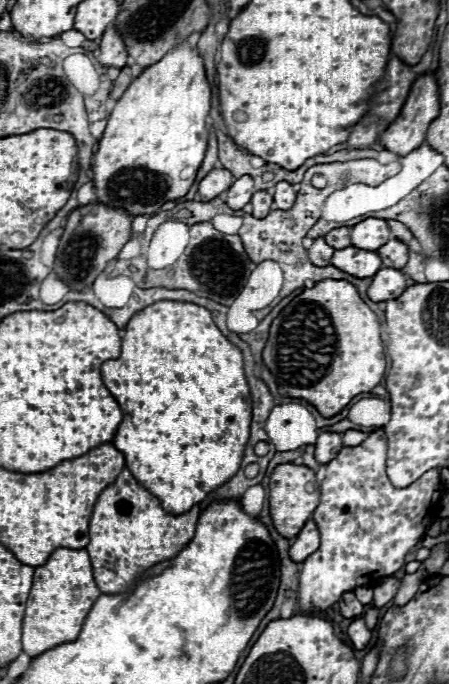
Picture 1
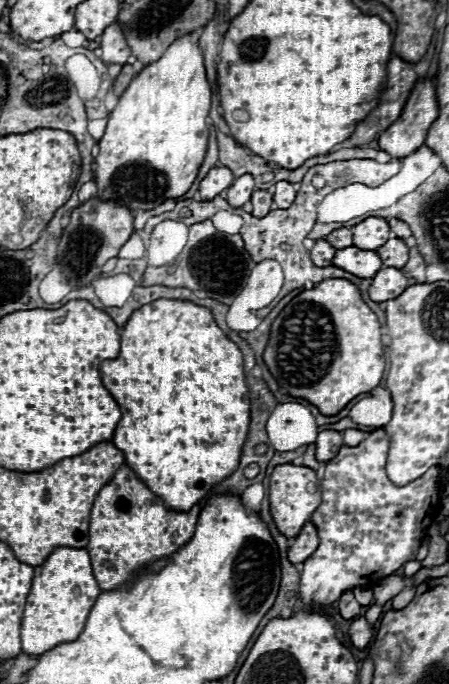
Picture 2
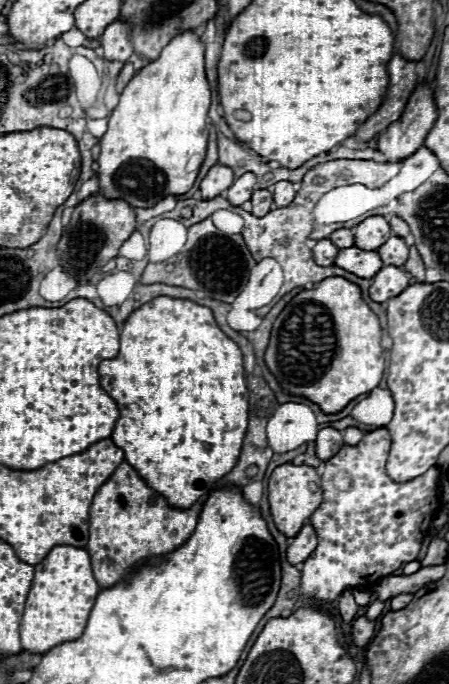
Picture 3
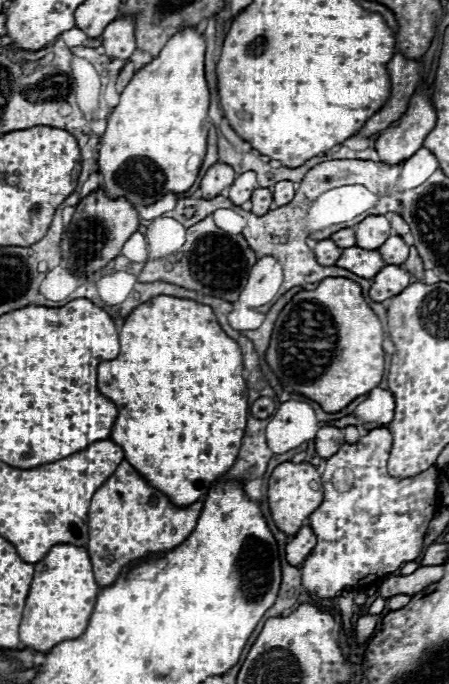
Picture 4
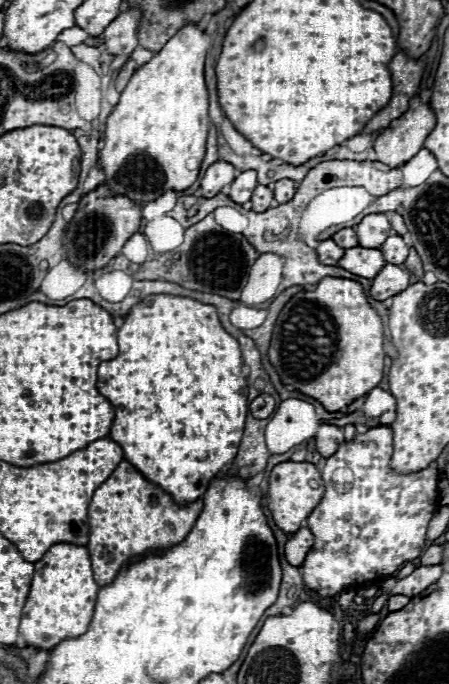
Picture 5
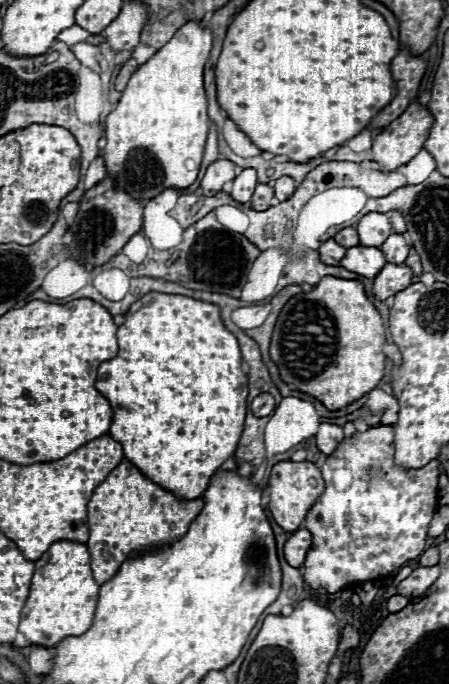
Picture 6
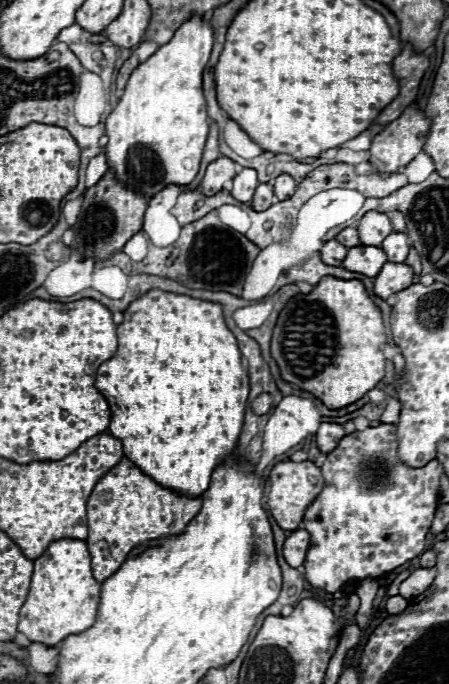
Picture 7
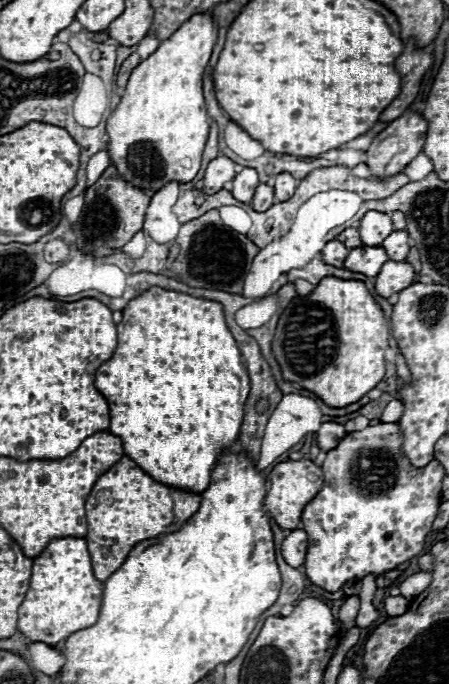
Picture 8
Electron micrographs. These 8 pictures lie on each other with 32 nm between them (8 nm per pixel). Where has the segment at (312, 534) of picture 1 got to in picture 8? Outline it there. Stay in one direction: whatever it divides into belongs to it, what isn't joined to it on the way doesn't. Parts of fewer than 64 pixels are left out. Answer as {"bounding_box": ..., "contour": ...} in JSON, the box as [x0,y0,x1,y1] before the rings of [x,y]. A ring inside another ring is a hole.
{"bounding_box":[282,530,308,568],"contour":[[[294,530],[286,540],[282,542],[282,556],[292,568],[300,568],[304,564],[308,550],[308,534],[304,530]]]}

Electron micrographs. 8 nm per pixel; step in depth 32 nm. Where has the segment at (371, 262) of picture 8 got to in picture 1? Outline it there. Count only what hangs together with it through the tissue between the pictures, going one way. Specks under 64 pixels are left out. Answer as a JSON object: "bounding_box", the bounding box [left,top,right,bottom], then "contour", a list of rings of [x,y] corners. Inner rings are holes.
{"bounding_box":[330,246,382,278],"contour":[[[348,246],[334,252],[334,256],[330,258],[330,266],[336,266],[356,278],[370,278],[382,268],[382,260],[376,252]]]}

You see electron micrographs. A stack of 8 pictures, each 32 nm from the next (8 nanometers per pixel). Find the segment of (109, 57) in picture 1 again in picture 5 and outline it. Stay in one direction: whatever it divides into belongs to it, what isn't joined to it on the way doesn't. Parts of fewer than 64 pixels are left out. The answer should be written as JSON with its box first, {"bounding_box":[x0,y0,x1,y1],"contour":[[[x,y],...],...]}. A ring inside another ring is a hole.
{"bounding_box":[104,10,140,56],"contour":[[[124,10],[108,28],[104,30],[104,46],[112,56],[130,56],[136,44],[136,24],[140,22],[140,12]]]}

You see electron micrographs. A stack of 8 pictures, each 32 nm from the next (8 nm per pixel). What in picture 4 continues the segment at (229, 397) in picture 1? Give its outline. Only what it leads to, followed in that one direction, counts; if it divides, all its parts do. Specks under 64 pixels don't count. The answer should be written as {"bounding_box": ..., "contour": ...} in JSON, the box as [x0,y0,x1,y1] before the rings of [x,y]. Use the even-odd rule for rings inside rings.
{"bounding_box":[98,296,248,508],"contour":[[[156,296],[156,298],[140,304],[138,308],[134,308],[132,314],[126,318],[122,330],[120,330],[120,354],[114,360],[100,362],[100,366],[98,366],[98,388],[118,406],[118,418],[114,422],[110,438],[124,450],[124,458],[138,470],[138,474],[150,486],[154,486],[164,496],[168,496],[168,500],[174,506],[186,508],[186,506],[194,504],[200,496],[204,496],[210,490],[212,482],[218,476],[226,474],[234,466],[242,438],[244,438],[246,420],[248,420],[248,394],[244,394],[246,392],[246,380],[242,376],[242,352],[240,352],[240,346],[236,344],[236,340],[226,336],[226,332],[218,326],[218,320],[216,320],[214,310],[210,306],[198,304],[198,302],[188,300],[188,298]]]}

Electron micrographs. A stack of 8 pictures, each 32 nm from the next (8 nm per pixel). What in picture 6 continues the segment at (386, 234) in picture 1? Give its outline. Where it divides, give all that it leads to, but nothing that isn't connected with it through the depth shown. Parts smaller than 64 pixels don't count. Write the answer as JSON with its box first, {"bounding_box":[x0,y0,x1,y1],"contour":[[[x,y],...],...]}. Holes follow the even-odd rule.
{"bounding_box":[356,212,392,248],"contour":[[[382,212],[366,214],[358,222],[356,230],[358,230],[358,236],[360,236],[360,244],[364,244],[366,248],[380,248],[380,244],[384,244],[384,240],[392,234],[390,220]]]}

